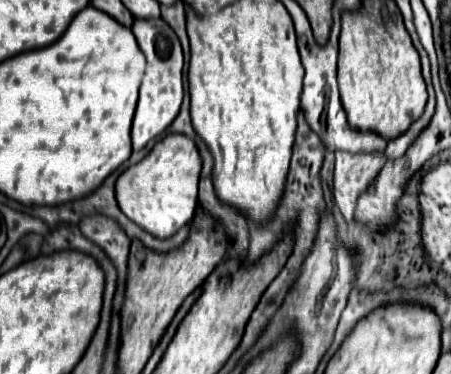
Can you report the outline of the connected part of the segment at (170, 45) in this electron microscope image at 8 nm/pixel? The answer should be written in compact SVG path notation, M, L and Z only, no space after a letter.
M161 18L159 20L135 20L135 26L131 30L137 38L141 52L147 58L147 70L145 70L145 78L139 90L139 104L137 104L133 128L131 128L133 150L139 152L141 148L147 146L147 142L161 136L179 114L179 106L183 100L183 80L181 80L183 50L181 50L177 34Z

